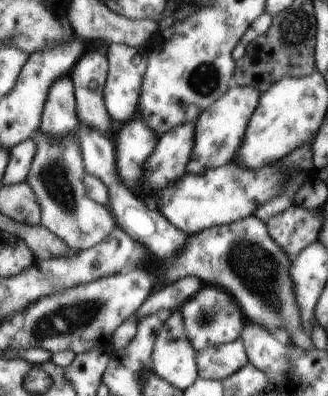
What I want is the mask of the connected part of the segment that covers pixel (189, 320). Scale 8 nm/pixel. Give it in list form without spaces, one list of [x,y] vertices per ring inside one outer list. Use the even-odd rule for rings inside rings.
[[[203,285],[193,296],[190,296],[178,309],[186,336],[195,350],[207,349],[210,346],[221,346],[238,339],[242,333],[242,314],[236,306],[235,298],[218,287]]]

